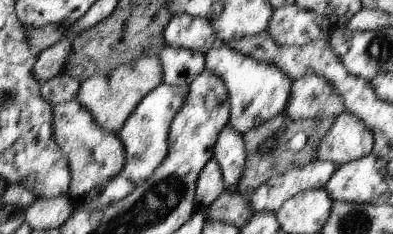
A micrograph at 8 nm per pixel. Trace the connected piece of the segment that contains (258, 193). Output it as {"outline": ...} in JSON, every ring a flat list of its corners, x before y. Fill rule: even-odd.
{"outline":[[315,160,304,167,284,172,284,175,272,176,247,198,249,205,254,212,276,214,294,195,313,188,324,188,336,169,338,165,330,161]]}

